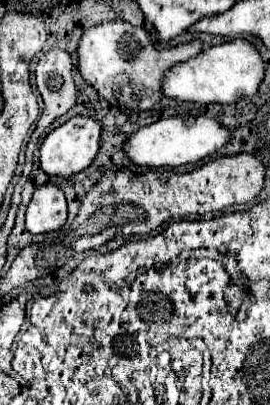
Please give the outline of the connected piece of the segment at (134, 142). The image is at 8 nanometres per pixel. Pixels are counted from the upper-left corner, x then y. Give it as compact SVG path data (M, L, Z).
M173 116L159 120L155 124L149 124L141 130L137 130L127 142L125 142L125 154L139 166L183 166L183 164L195 164L217 150L221 150L225 144L229 144L229 128L225 128L219 120L209 116Z

